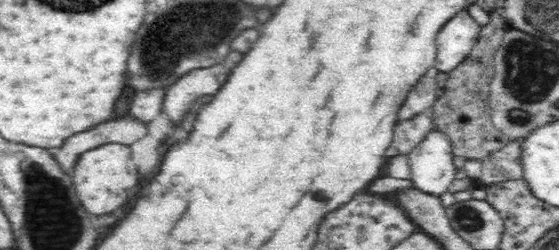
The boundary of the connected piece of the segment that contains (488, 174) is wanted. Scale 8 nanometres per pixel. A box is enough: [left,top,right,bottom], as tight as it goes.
[480,140,522,186]

